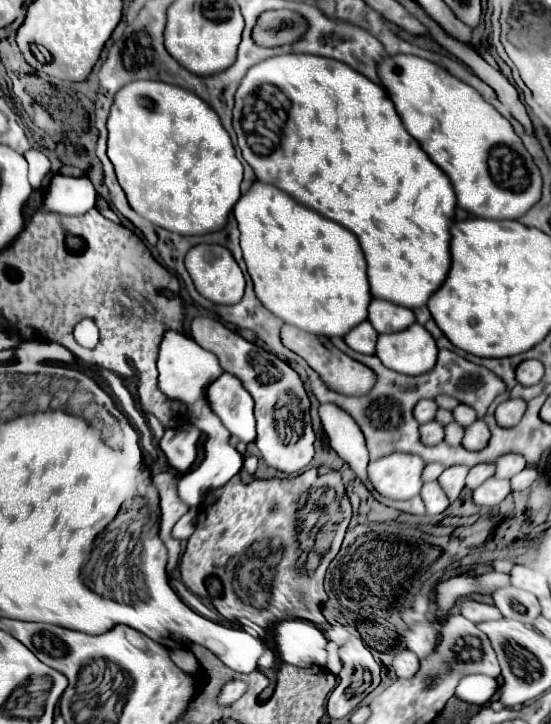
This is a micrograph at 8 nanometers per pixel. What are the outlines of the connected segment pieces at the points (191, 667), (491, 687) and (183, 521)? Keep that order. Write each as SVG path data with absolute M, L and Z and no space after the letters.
M172 650L170 652L170 658L172 658L172 662L180 670L184 670L188 674L196 674L200 670L200 664L196 662L196 658L194 658L194 654L190 650Z
M474 674L460 678L456 686L456 696L468 704L486 704L494 692L498 690L498 680L484 676L484 674Z
M190 510L190 512L186 512L176 524L174 524L174 528L172 528L172 538L176 538L176 540L188 540L190 536L192 536L192 532L194 532L194 526L196 526L196 512L194 510Z

